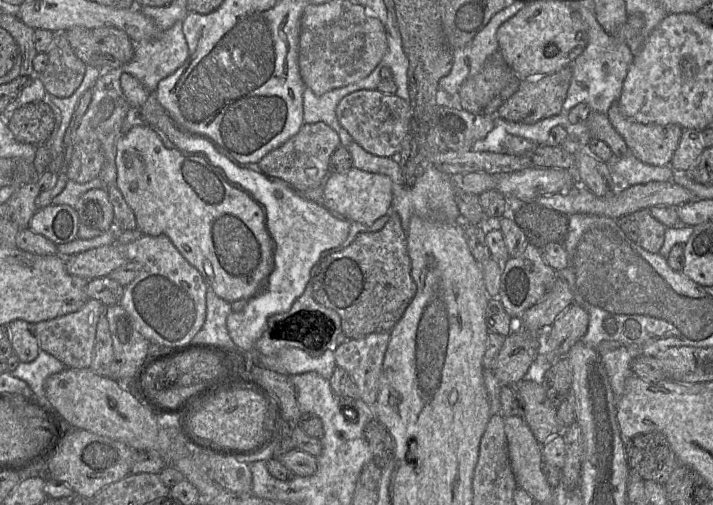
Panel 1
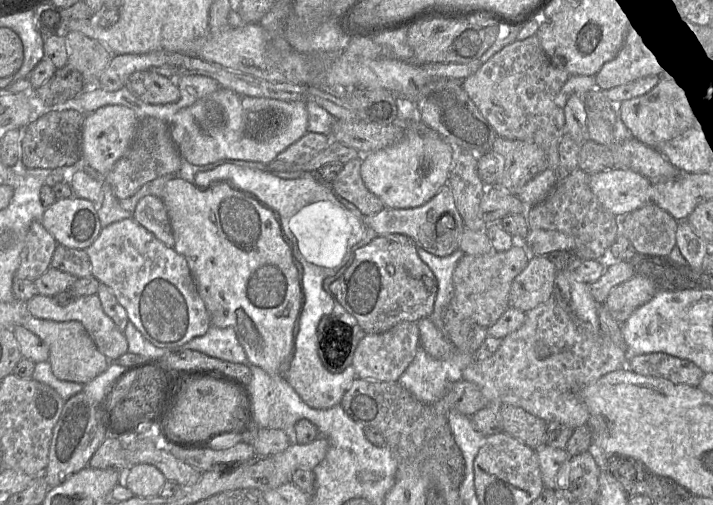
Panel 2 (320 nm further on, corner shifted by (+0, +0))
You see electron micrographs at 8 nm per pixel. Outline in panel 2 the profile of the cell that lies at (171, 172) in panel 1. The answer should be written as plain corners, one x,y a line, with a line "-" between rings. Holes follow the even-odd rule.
178,175
171,177
165,184
162,191
161,199
167,210
171,229
174,237
174,250
182,255
188,264
191,276
203,300
205,307
209,313
212,326
226,328
231,327
234,329
237,339
244,349
248,361
262,368
270,375
283,374
284,364
291,358
295,337
298,330
298,318
303,305
303,293
301,287
301,279
304,273
302,264
294,258
293,250
286,240
280,222
276,213
269,207
259,202
255,197
249,195
227,182
216,182
208,188
199,188
195,184
189,183
180,178

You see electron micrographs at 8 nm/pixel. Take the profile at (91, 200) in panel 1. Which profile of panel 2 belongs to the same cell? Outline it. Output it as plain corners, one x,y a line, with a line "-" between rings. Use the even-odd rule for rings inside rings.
154,117
139,120
133,140
126,153
103,176
119,200
134,195
144,184
165,175
177,175
182,157
170,134
170,125

